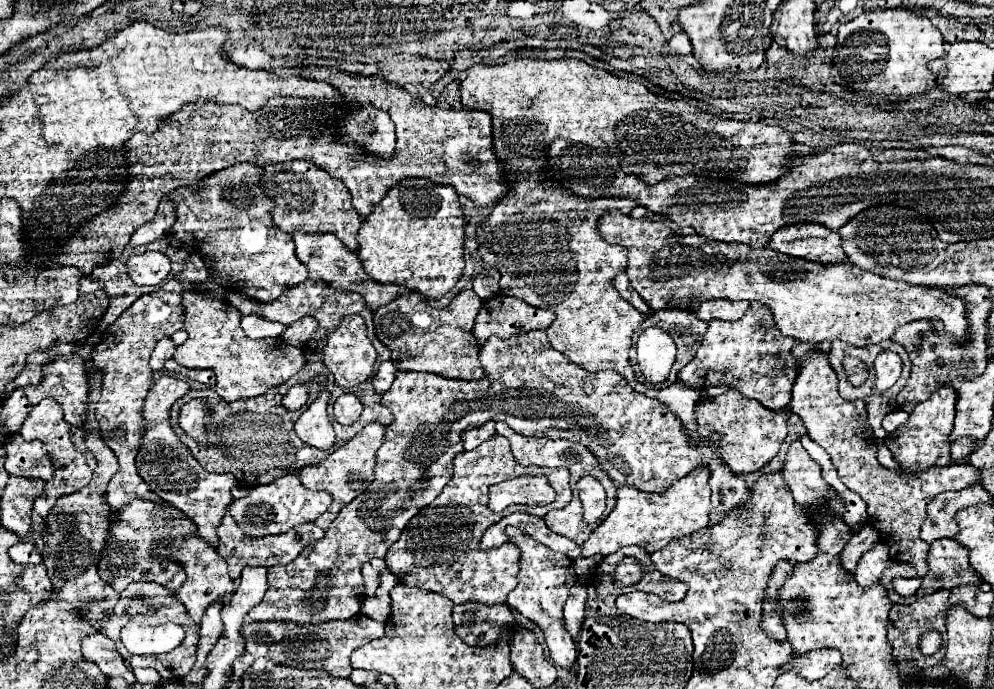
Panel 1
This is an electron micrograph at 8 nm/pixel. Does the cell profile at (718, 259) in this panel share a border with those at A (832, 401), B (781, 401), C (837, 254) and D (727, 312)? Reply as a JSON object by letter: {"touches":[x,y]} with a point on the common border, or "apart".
{"A":{"touches":[812,342]},"B":{"touches":[774,320]},"C":{"touches":[804,258]},"D":{"touches":[721,298]}}

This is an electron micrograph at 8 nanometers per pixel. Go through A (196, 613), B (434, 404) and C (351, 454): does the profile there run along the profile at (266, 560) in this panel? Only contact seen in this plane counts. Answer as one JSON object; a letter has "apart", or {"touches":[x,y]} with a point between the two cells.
{"A":{"touches":[225,562]},"B":{"touches":[284,564]},"C":{"touches":[318,526]}}

